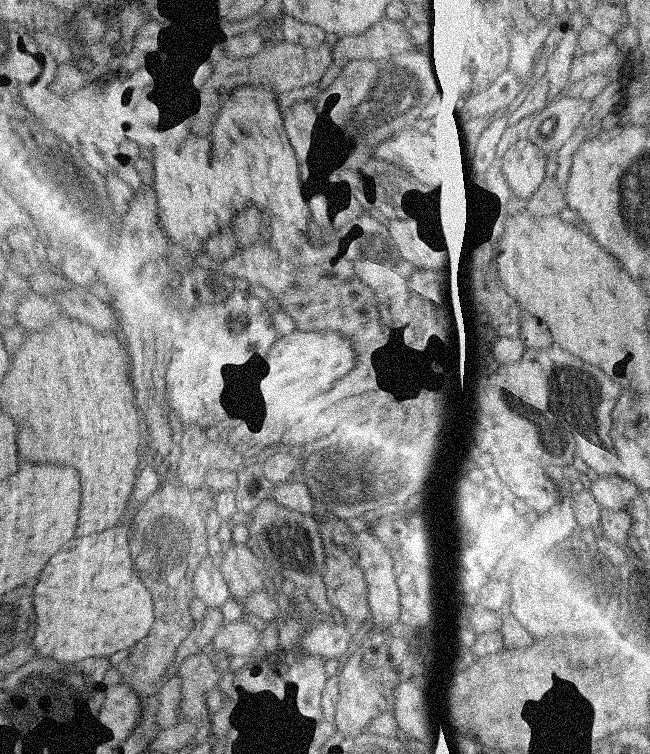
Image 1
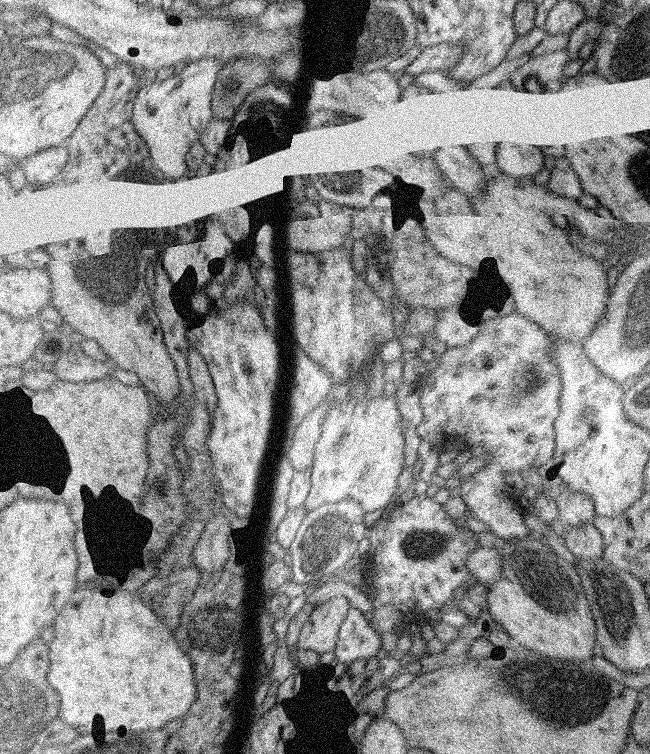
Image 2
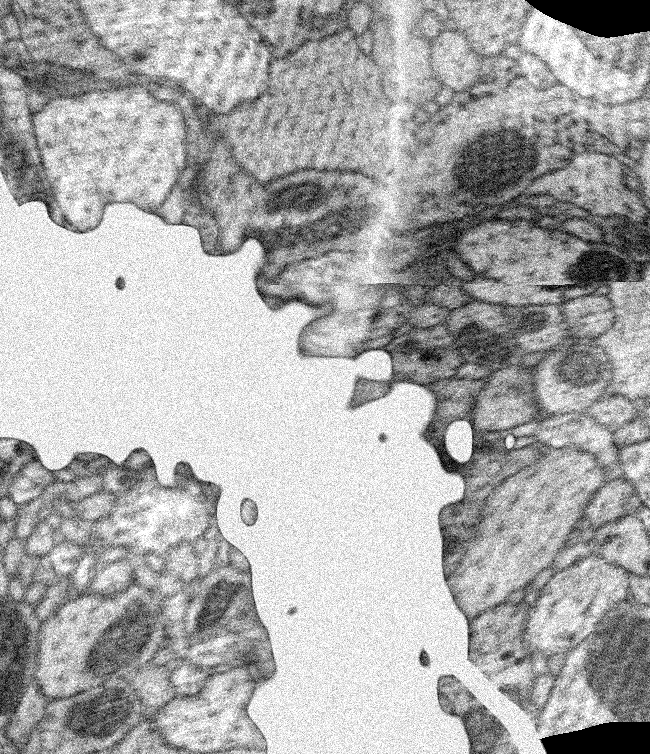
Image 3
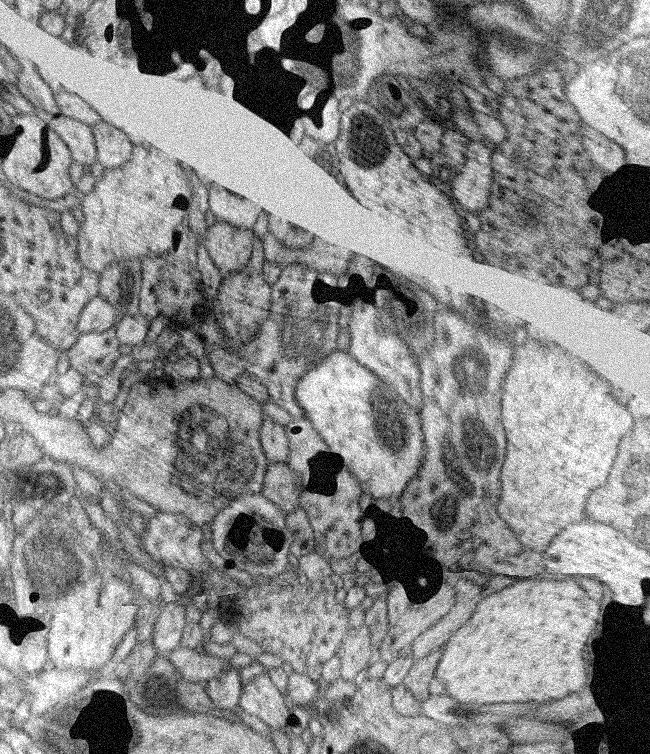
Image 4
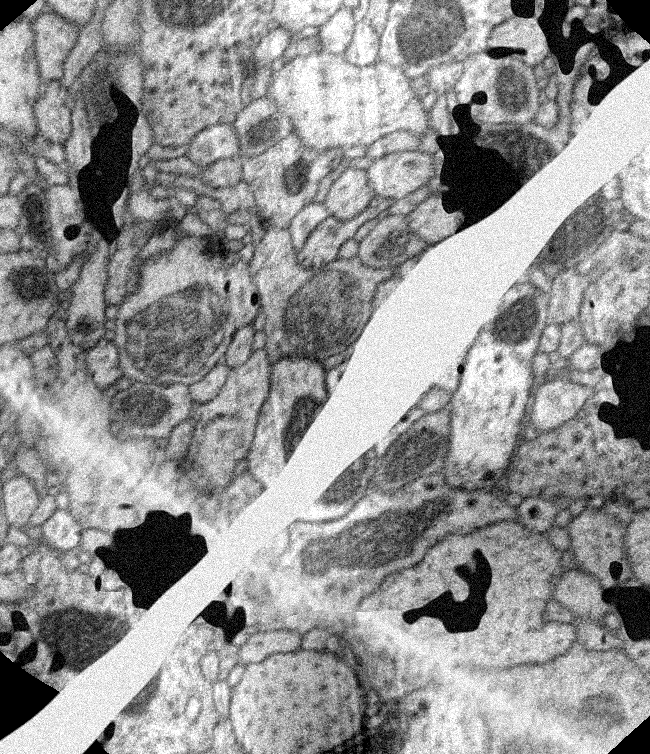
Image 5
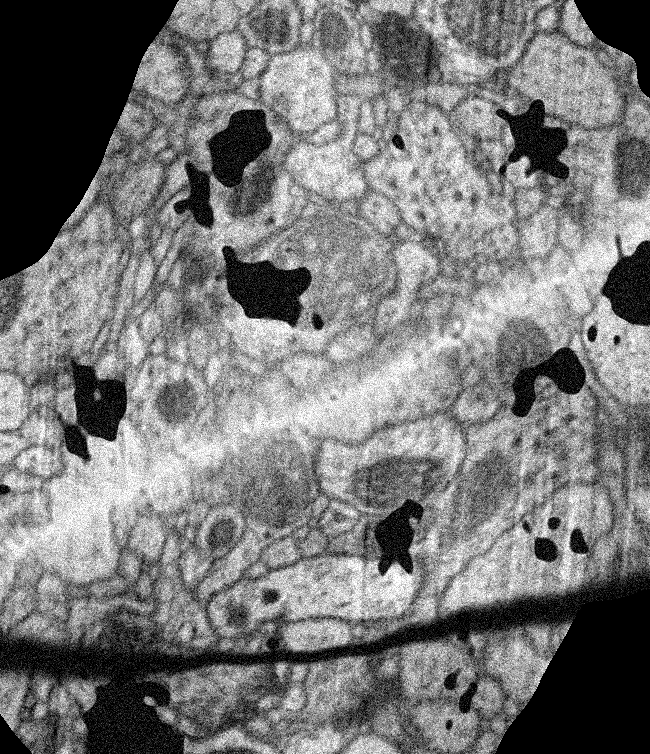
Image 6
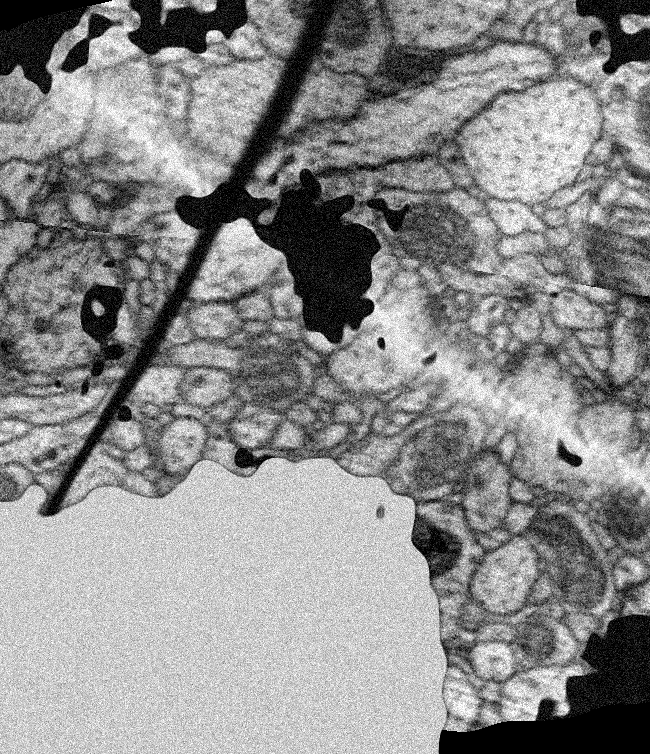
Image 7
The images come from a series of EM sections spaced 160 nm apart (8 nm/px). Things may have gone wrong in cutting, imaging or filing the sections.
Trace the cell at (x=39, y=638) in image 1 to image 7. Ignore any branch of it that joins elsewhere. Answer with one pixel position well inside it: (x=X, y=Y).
(x=529, y=144)

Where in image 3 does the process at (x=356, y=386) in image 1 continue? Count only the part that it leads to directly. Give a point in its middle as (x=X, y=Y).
(x=419, y=349)

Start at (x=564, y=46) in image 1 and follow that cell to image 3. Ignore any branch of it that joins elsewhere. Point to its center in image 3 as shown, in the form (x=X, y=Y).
(x=574, y=430)

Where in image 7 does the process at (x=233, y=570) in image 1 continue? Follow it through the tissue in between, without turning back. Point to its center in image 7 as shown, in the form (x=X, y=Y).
(x=570, y=310)

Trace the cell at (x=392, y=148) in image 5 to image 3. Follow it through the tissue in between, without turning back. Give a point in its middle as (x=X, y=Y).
(x=614, y=412)

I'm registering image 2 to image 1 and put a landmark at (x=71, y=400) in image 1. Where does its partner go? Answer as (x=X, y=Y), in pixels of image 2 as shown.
(x=71, y=440)

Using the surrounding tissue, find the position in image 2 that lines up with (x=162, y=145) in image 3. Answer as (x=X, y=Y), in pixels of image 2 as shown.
(x=108, y=619)

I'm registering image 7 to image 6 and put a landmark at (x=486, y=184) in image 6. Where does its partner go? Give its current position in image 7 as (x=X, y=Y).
(x=573, y=381)

